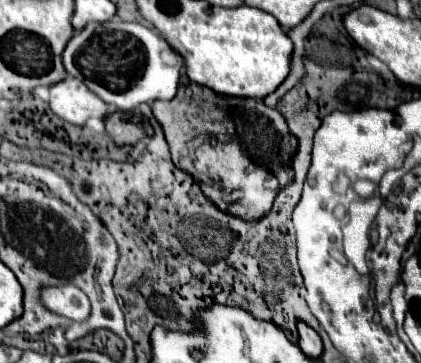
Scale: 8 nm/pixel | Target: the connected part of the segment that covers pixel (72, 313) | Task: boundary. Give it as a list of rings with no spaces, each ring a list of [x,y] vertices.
[[[65,285],[65,287],[49,287],[41,293],[45,307],[49,307],[49,311],[53,313],[61,313],[69,319],[81,321],[89,317],[89,299],[85,299],[85,293],[73,285]]]

